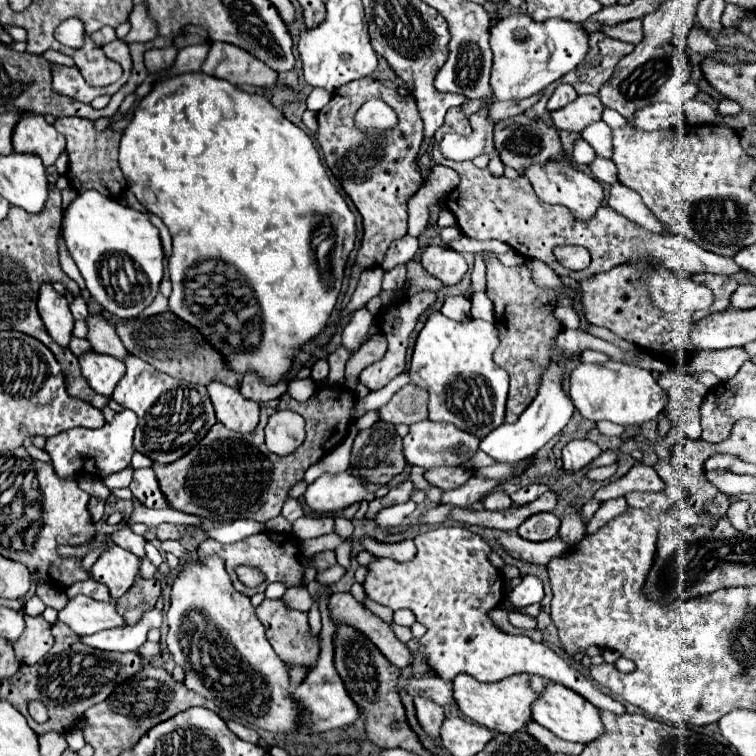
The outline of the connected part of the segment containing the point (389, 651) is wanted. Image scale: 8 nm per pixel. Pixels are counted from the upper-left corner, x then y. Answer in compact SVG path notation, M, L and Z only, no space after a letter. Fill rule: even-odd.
M331 594L329 610L335 624L349 624L363 632L397 668L405 668L413 662L409 648L395 638L391 626L369 612L363 604L355 602L351 594Z

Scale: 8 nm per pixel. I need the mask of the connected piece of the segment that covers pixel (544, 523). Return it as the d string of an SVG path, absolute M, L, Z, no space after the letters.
M551 512L535 514L535 516L527 518L527 520L519 526L517 534L519 534L521 538L525 538L525 540L531 540L531 542L545 542L545 540L557 538L557 534L559 534L559 524L561 524L561 520L559 520L555 514L551 514Z

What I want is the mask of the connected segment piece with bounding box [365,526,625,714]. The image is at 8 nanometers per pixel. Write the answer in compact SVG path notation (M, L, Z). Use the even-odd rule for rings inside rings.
M441 526L419 534L415 544L419 552L411 562L401 564L389 558L377 558L369 564L365 594L391 610L411 610L417 622L427 626L427 632L421 638L421 654L437 676L453 680L457 674L469 674L479 682L499 682L513 674L537 674L549 682L571 688L599 710L615 714L625 712L625 706L619 700L595 688L591 680L569 666L551 648L533 642L527 636L509 636L489 620L487 612L503 600L505 592L499 572L487 560L491 548L481 536L459 526Z

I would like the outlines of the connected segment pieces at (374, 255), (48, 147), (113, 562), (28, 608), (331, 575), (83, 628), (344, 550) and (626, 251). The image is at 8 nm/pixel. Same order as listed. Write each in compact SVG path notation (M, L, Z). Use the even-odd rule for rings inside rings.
M373 78L355 80L337 88L331 102L317 114L319 130L317 140L321 144L325 162L333 174L341 178L341 186L363 216L363 244L357 254L357 264L375 268L383 262L387 248L393 240L407 234L407 200L423 184L421 170L417 166L417 154L423 142L423 122L415 100L401 96L395 88L387 88ZM371 98L383 100L397 114L397 126L393 130L359 130L355 126L357 110Z
M23 116L13 132L15 152L35 154L45 166L53 166L65 150L65 138L43 116Z
M111 546L91 568L93 580L109 588L111 600L119 600L135 582L139 574L139 558L119 546Z
M33 596L31 600L27 600L25 604L25 616L39 616L45 610L45 604L41 602L39 596Z
M337 564L337 566L333 566L333 568L327 568L327 570L323 570L323 572L317 572L317 576L315 576L315 580L319 582L319 584L327 584L327 586L331 586L331 584L335 584L341 576L343 576L343 568Z
M75 596L59 612L59 620L65 622L75 634L95 634L107 628L127 626L123 616L117 614L115 602L97 602L87 596Z
M349 538L349 540L345 540L337 550L337 562L345 568L345 570L349 570L351 568L351 552L353 552L353 538Z
M453 107L445 116L443 125L439 132L435 132L435 142L433 142L433 160L437 164L453 168L461 176L461 184L449 194L447 198L447 208L455 214L457 224L461 232L469 238L475 240L501 240L509 244L517 254L523 258L531 260L541 260L545 262L557 276L569 276L573 280L587 280L593 274L607 272L619 264L629 264L631 260L641 260L641 262L653 262L655 266L663 266L675 272L685 272L685 274L699 274L699 272L711 272L711 274L735 274L741 272L741 268L731 260L723 256L715 256L713 252L707 252L693 244L691 240L675 234L655 234L639 224L631 222L629 218L621 216L609 206L601 206L597 214L591 220L577 222L571 212L563 206L551 206L539 200L529 184L527 178L519 176L515 180L509 180L505 176L493 176L489 170L479 170L473 162L453 162L441 156L439 152L439 142L447 132L463 133L469 135L472 132L467 116L463 114L460 107ZM563 244L577 244L587 248L591 254L591 264L585 270L573 272L569 268L563 268L555 256L553 248L563 246Z

